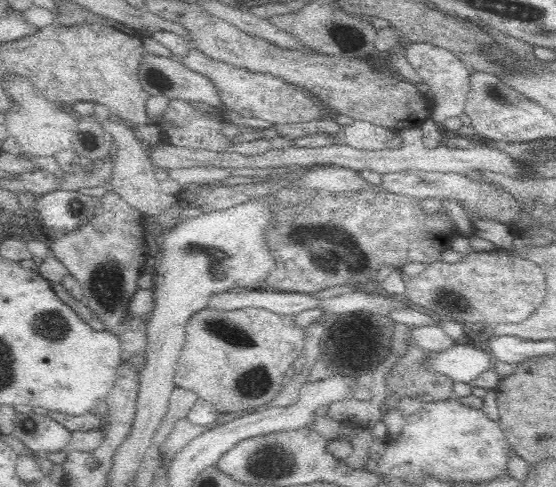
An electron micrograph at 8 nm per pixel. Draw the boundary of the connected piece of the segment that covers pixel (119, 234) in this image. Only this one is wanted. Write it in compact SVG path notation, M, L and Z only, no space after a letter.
M109 189L96 200L95 215L77 229L57 237L51 235L49 248L85 293L84 304L90 307L106 331L111 331L120 339L121 359L128 359L136 371L145 363L147 326L144 318L130 321L128 309L133 293L138 289L137 278L149 256L146 243L143 215L131 207L117 192Z

